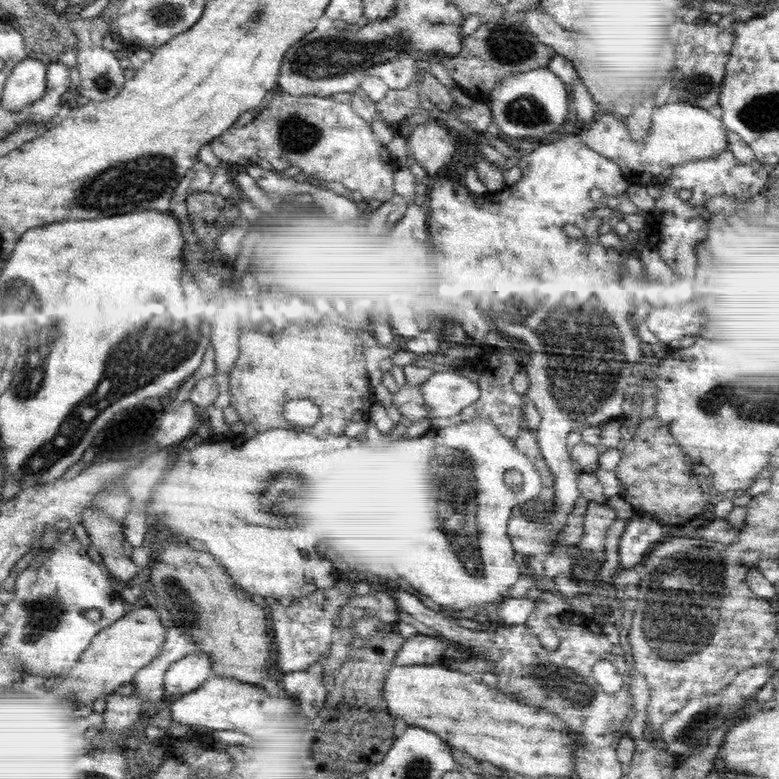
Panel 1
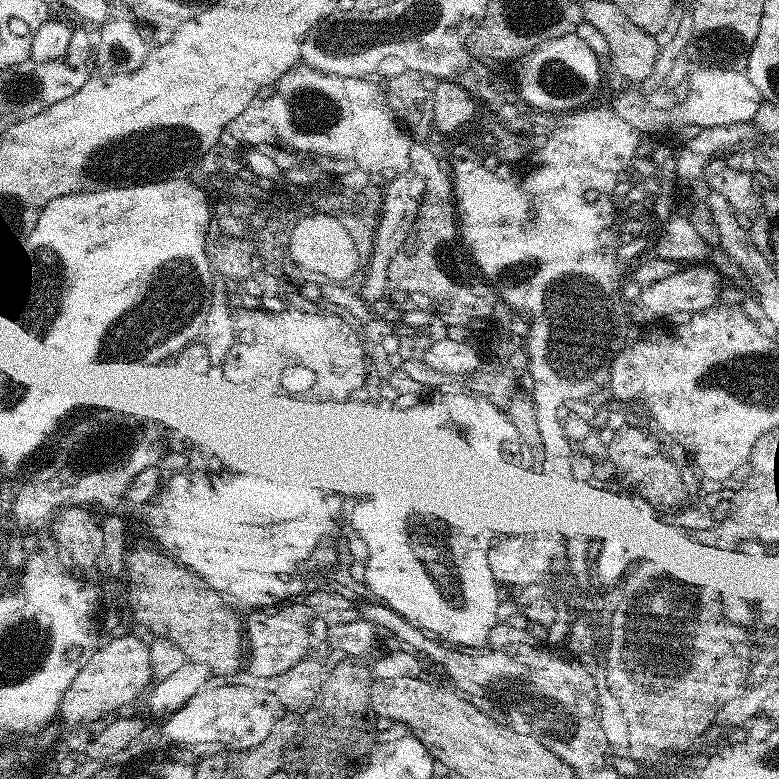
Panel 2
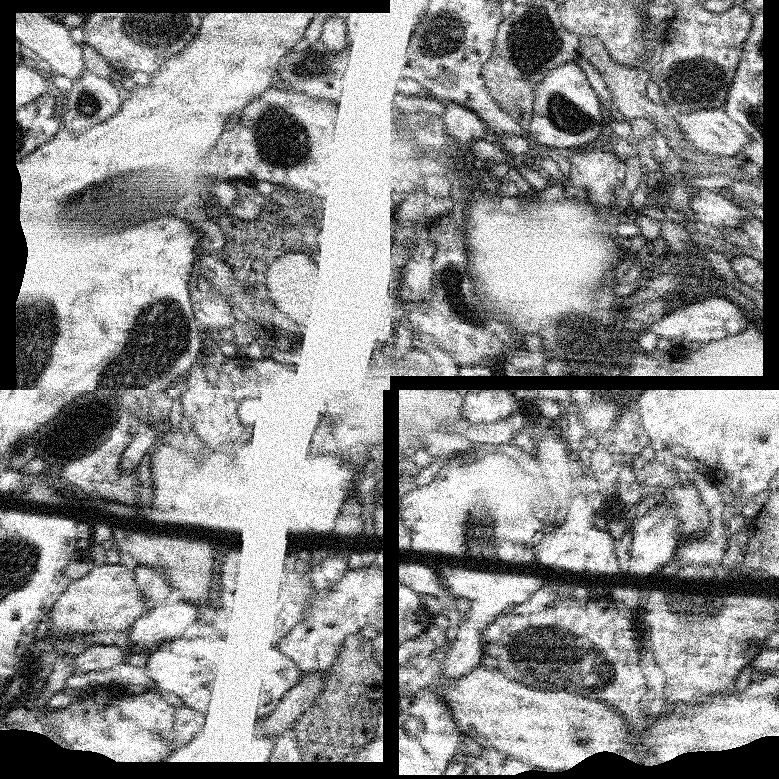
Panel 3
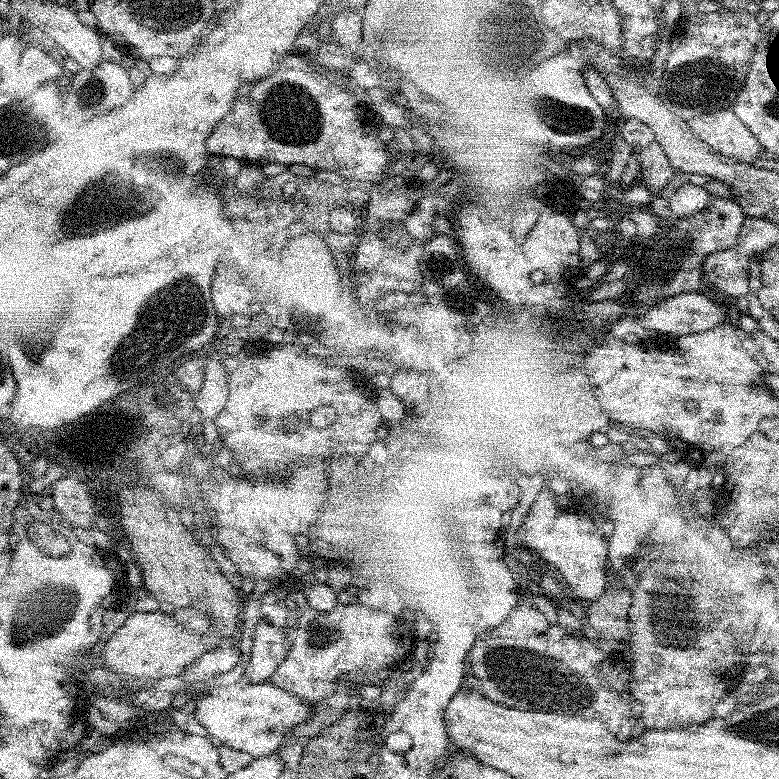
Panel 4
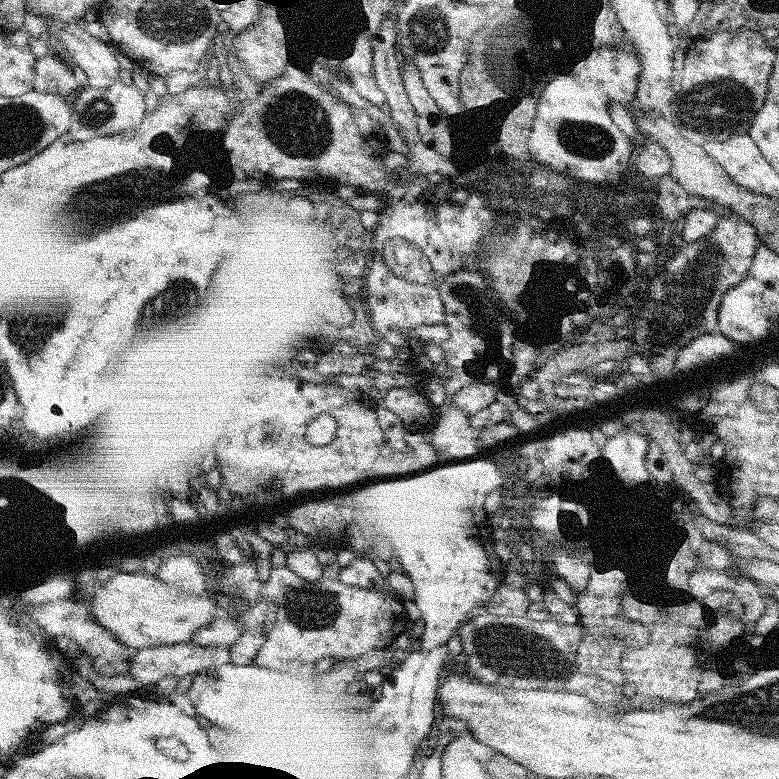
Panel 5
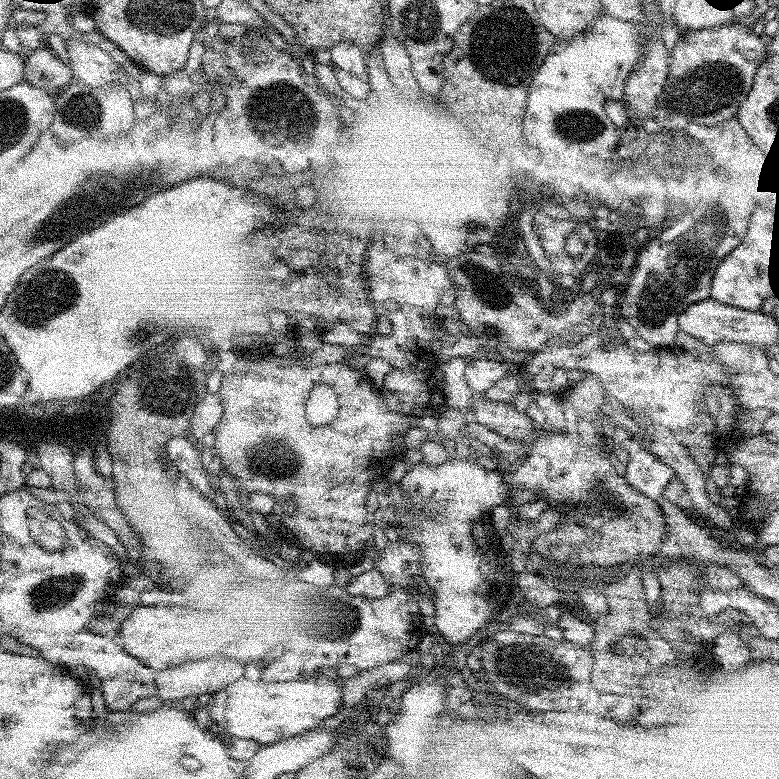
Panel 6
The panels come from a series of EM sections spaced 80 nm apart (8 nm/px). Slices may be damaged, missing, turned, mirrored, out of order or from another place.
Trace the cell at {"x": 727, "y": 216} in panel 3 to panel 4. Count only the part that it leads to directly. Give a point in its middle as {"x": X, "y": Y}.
{"x": 689, "y": 199}

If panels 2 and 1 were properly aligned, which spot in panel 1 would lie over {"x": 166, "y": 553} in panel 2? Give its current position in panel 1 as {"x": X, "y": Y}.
{"x": 185, "y": 530}

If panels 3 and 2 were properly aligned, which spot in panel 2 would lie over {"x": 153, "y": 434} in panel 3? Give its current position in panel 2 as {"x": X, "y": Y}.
{"x": 172, "y": 461}

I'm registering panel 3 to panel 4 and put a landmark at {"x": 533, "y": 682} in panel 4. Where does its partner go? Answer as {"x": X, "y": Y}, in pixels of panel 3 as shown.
{"x": 552, "y": 660}

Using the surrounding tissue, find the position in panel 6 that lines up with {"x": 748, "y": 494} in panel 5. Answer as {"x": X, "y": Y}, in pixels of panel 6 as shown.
{"x": 766, "y": 521}

